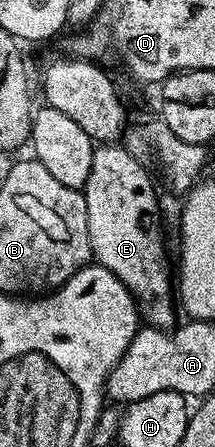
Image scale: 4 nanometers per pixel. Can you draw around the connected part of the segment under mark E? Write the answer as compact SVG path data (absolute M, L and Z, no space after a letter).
M101 142L93 149L91 174L87 174L83 191L93 260L111 270L111 274L123 282L125 289L137 301L140 319L148 327L172 329L178 323L175 280L169 277L169 260L165 257L165 244L160 234L145 225L145 216L157 208L157 192L153 189L148 170L121 142Z

